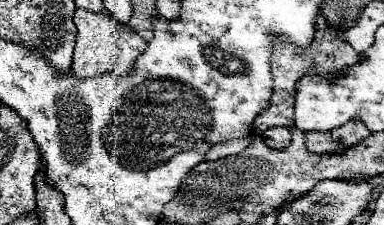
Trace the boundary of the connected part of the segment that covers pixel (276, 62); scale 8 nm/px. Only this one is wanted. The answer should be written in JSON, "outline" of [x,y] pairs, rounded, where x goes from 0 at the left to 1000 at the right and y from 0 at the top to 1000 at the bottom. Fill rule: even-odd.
{"outline":[[[859,124],[844,151],[823,142],[818,160],[818,196],[802,222],[781,222],[771,204],[750,204],[750,196],[719,196],[714,204],[714,249],[708,249],[708,347],[714,347],[714,418],[708,418],[708,453],[703,480],[693,498],[682,498],[682,516],[672,516],[672,533],[661,533],[661,578],[672,596],[688,596],[703,569],[719,560],[766,560],[766,480],[760,453],[771,436],[771,400],[781,382],[781,356],[792,338],[844,338],[844,347],[875,347],[885,338],[885,320],[896,302],[927,293],[943,267],[943,240],[927,231],[896,169],[880,160],[885,124]]]}

